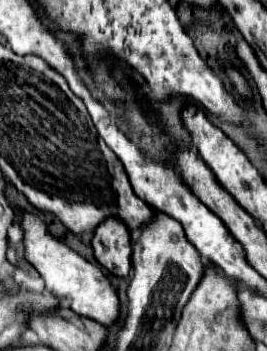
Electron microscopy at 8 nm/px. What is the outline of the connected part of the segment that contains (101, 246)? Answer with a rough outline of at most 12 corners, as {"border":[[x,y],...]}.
{"border":[[119,218],[93,232],[93,252],[115,276],[131,268],[131,232]]}

